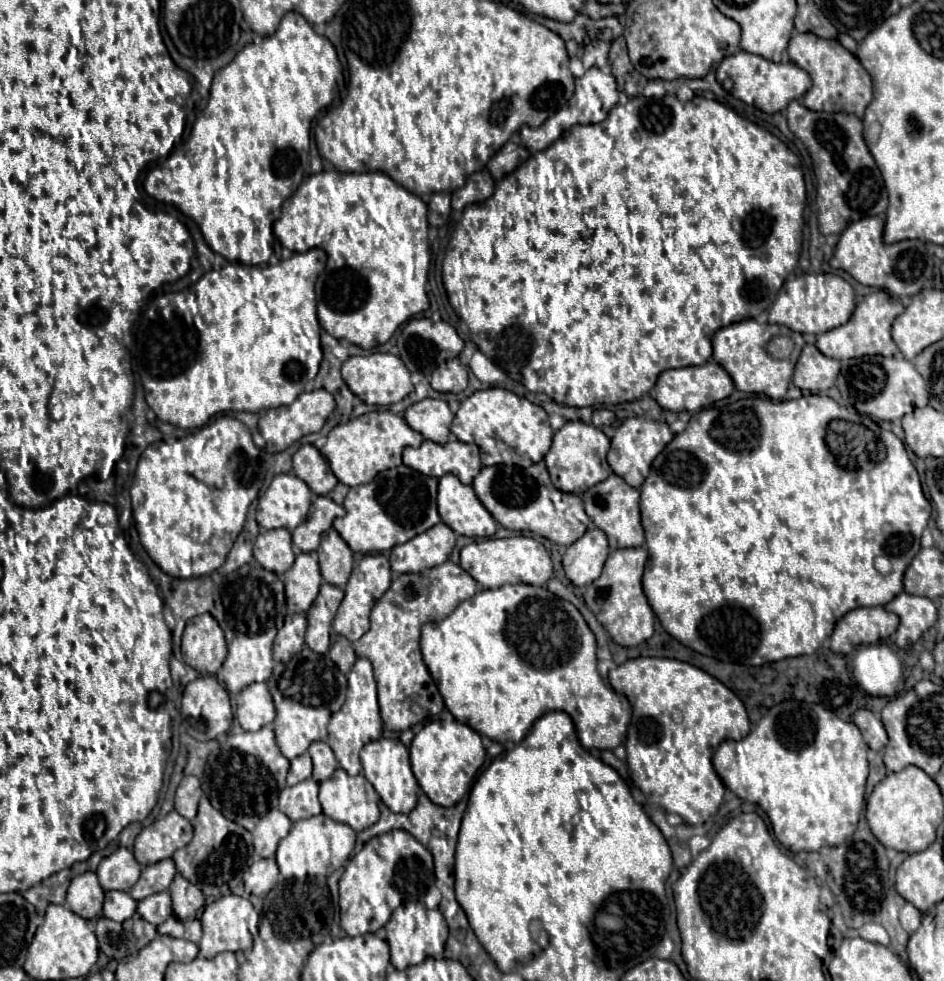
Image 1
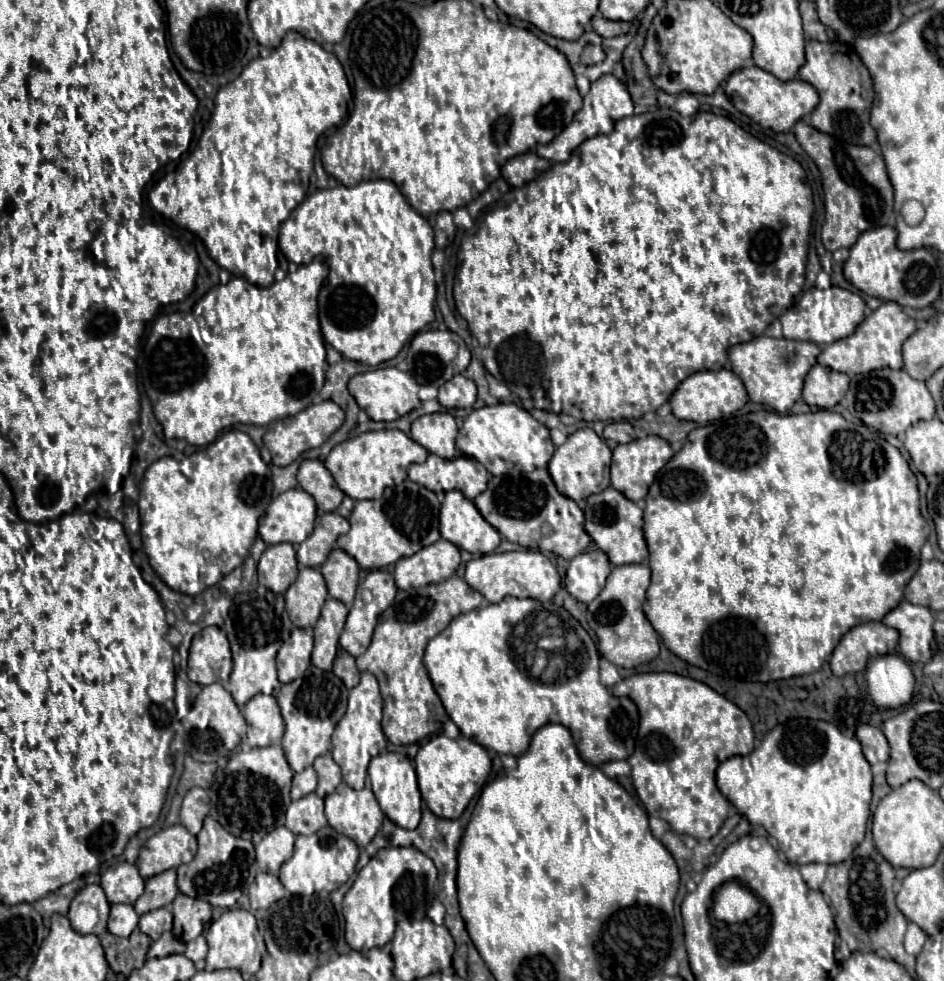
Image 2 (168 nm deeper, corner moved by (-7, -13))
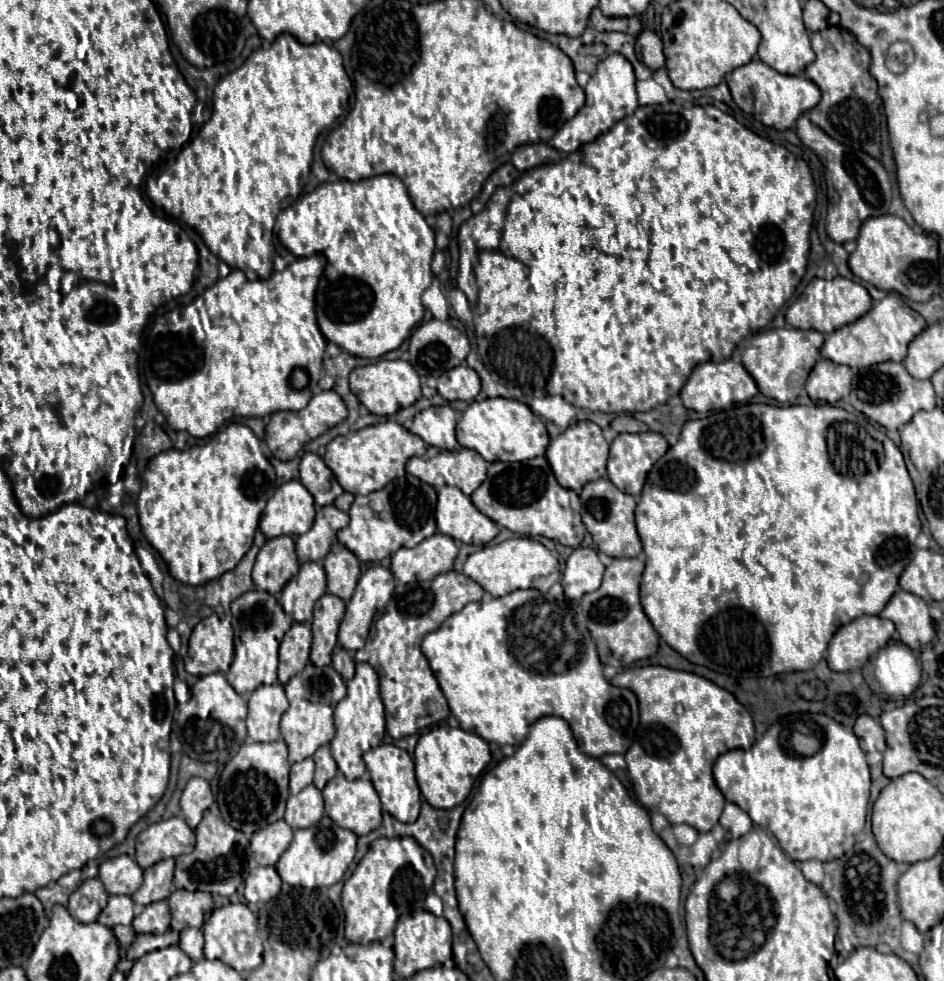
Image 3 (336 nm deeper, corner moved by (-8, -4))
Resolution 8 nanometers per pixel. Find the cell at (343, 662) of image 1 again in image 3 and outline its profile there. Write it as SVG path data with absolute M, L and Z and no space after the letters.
M337 645L333 651L333 667L345 681L349 681L355 675L355 659L341 645Z

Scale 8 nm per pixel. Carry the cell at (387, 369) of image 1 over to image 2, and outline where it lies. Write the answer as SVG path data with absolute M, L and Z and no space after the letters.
M378 368L362 372L348 382L348 390L354 396L356 404L376 422L392 422L418 408L422 404L418 398L418 388L418 382L408 372L402 372L398 368Z

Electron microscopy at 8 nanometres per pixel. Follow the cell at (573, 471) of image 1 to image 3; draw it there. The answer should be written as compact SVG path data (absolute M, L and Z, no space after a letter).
M579 421L567 427L547 447L547 461L551 463L551 469L559 485L565 489L573 489L575 493L581 493L585 483L607 477L607 457L609 457L609 443L605 441L599 425L595 425L593 421Z

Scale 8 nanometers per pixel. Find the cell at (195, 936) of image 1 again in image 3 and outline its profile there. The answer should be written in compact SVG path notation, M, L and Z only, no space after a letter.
M183 929L179 947L193 959L203 959L203 931L201 929Z

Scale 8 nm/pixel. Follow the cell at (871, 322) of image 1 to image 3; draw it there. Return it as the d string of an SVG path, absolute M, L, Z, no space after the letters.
M887 293L885 299L873 303L871 311L863 317L859 317L855 323L841 327L827 335L823 347L821 347L821 357L849 365L849 367L869 367L875 363L883 361L903 361L907 355L907 345L909 341L919 335L925 329L925 319L913 311L901 295L897 293Z

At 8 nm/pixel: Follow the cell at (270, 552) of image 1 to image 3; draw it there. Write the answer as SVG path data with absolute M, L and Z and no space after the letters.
M281 535L267 539L257 553L253 567L253 581L259 589L275 595L279 593L299 571L299 559L291 537Z

